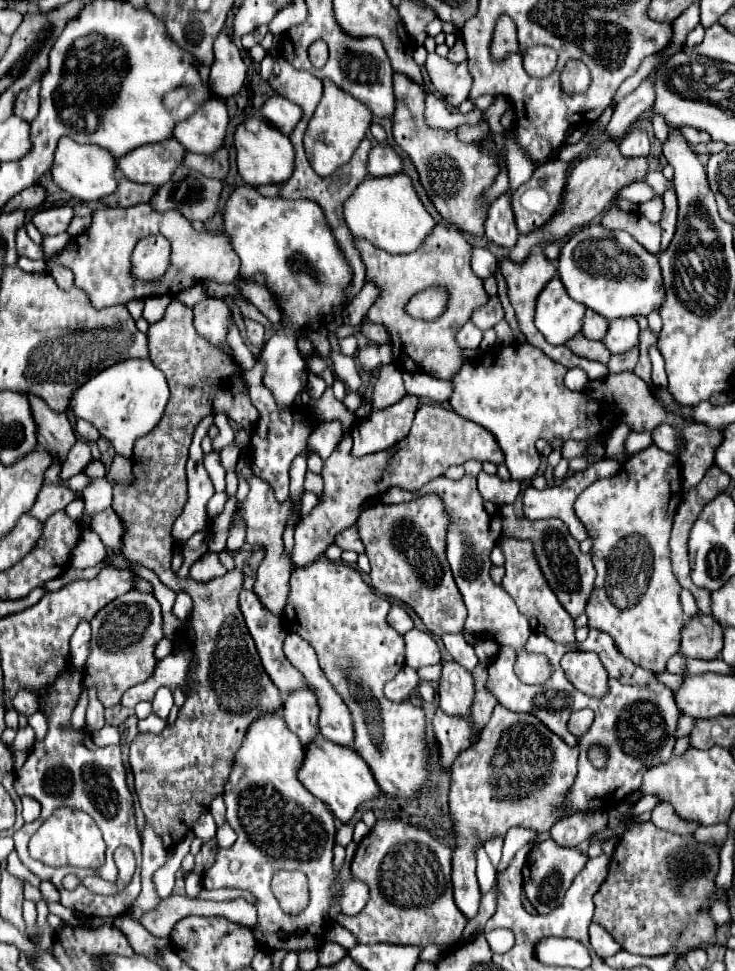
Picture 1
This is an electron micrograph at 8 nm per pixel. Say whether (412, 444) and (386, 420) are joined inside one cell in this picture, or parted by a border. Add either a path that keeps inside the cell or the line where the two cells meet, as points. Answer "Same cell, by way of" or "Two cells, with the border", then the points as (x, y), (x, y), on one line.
Two cells, with the border (350, 433), (352, 435), (351, 455), (353, 457), (371, 456), (372, 454), (386, 451), (407, 437), (411, 430), (416, 410), (420, 404)

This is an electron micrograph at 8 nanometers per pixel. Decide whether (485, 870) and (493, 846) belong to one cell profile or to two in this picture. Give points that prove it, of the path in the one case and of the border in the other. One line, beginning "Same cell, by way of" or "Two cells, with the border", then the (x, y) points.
Two cells, with the border (484, 845), (487, 855), (490, 857), (494, 867), (496, 868)

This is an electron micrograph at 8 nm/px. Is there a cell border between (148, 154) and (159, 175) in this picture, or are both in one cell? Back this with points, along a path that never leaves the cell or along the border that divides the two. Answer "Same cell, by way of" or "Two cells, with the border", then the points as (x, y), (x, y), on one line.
Same cell, by way of (157, 165)

